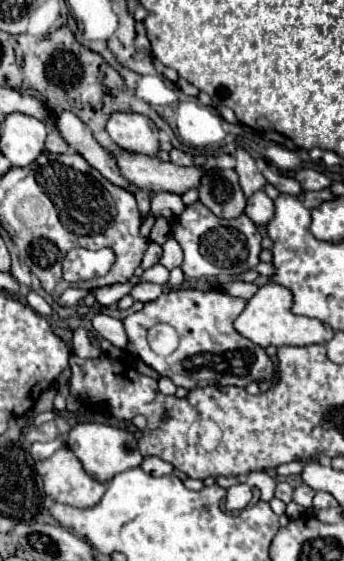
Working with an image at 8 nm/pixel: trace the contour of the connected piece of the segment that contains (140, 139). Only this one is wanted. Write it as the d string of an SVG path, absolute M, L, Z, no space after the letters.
M113 113L107 123L107 133L125 151L151 157L157 157L159 153L159 129L145 115Z

